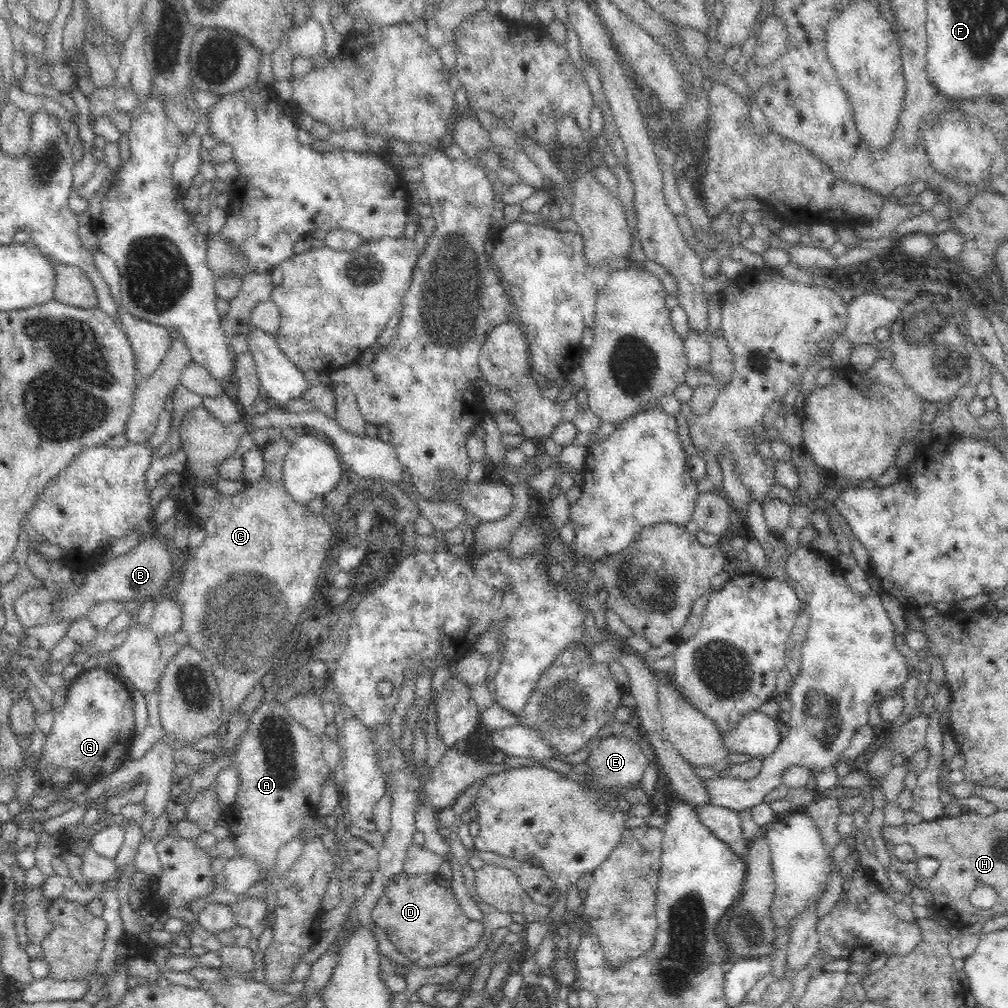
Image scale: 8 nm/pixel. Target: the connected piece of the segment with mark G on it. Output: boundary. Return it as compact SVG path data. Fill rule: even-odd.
M107 668L85 670L69 686L61 710L52 713L52 728L46 734L40 756L33 759L40 787L55 788L52 776L61 769L71 773L84 788L93 783L83 782L109 777L128 760L126 754L135 726L131 687Z

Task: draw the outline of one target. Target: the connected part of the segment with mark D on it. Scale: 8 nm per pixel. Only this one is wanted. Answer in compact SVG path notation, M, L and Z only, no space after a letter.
M398 872L380 892L371 912L371 922L380 927L394 948L420 968L456 964L460 955L472 951L482 940L485 928L462 912L451 887L438 884L436 874L408 876Z

